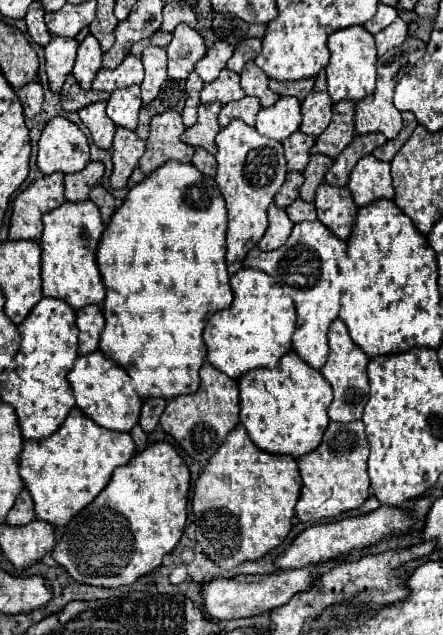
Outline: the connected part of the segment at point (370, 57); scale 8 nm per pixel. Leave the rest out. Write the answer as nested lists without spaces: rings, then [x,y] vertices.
[[[345,27],[335,31],[329,37],[329,51],[331,51],[331,61],[327,65],[327,85],[329,85],[329,95],[333,103],[351,99],[359,101],[365,95],[369,95],[375,89],[375,61],[377,61],[377,51],[375,51],[375,41],[365,27]]]

